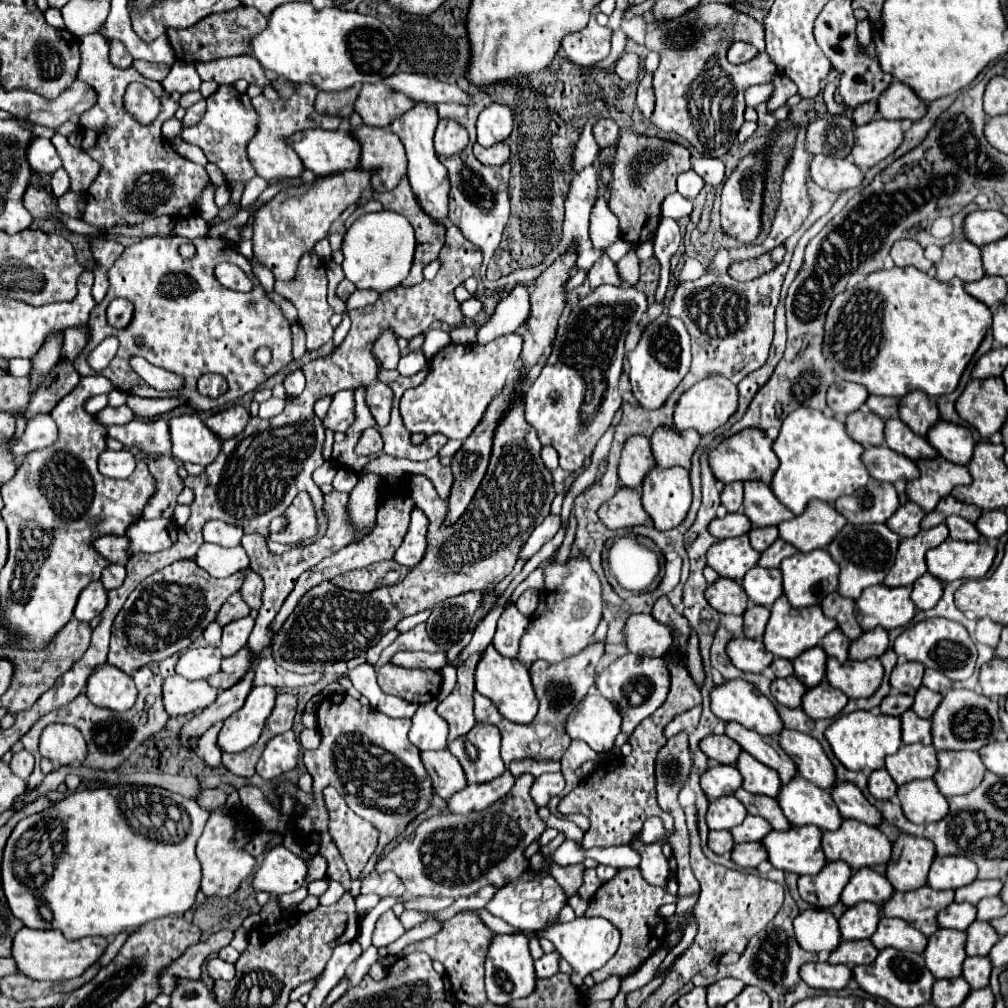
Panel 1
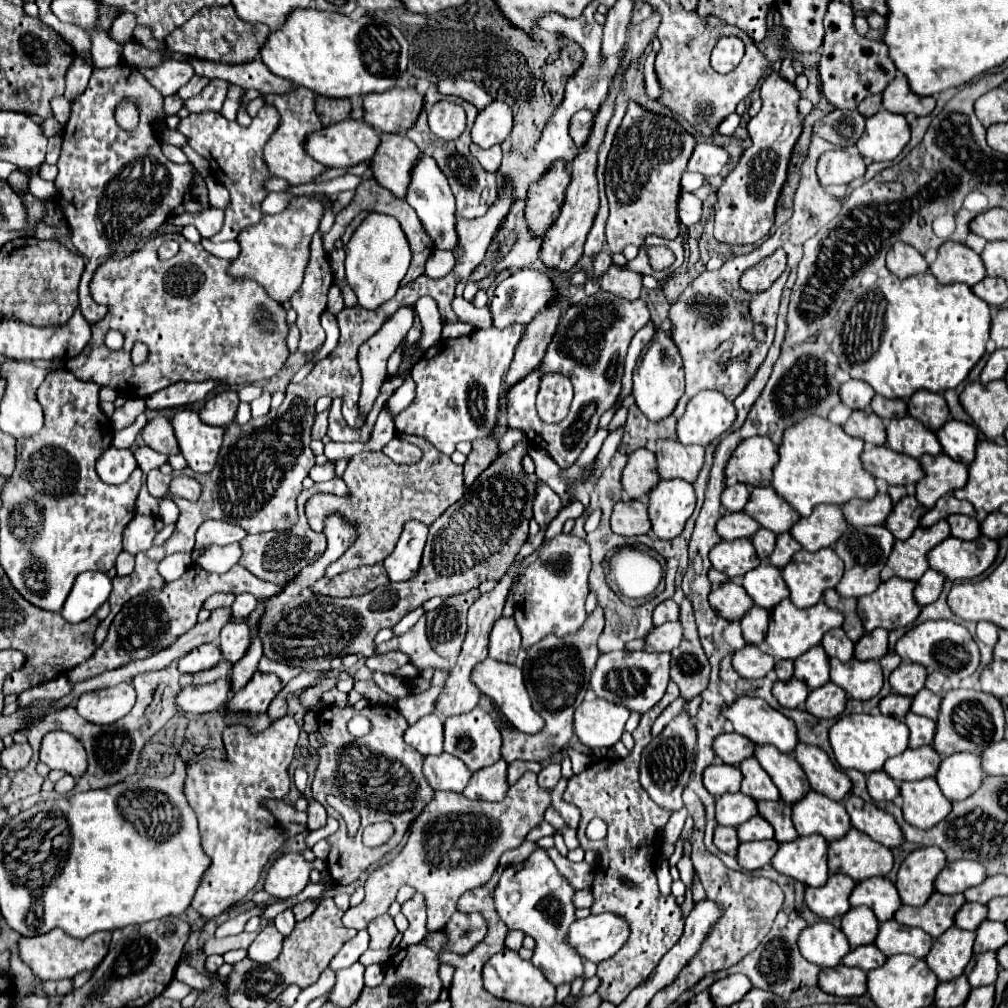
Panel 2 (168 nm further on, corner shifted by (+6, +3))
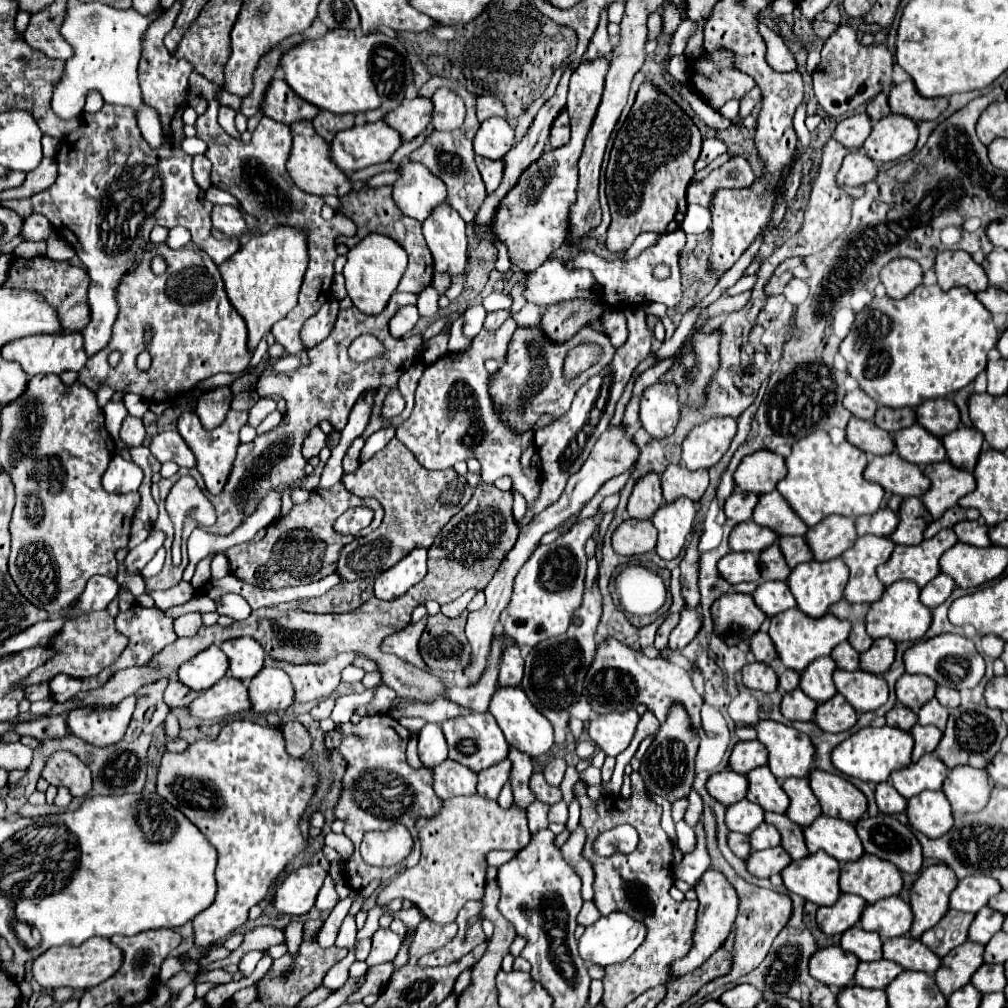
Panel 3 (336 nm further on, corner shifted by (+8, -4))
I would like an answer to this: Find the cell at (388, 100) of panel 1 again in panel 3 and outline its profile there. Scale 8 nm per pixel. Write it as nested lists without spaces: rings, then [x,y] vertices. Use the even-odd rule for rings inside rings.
[[[425,97],[405,99],[399,107],[385,115],[385,121],[389,123],[389,127],[399,131],[403,141],[411,141],[431,123],[431,111],[433,111],[431,99]]]

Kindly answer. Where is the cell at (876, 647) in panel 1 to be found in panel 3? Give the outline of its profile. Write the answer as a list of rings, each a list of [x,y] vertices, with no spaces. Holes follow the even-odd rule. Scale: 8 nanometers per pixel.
[[[887,637],[875,639],[873,647],[869,647],[869,651],[861,653],[859,669],[867,671],[867,673],[883,675],[891,667],[893,659],[895,659],[895,643]]]

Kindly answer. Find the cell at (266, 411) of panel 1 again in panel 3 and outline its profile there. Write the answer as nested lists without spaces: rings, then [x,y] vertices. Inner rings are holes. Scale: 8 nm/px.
[[[261,397],[251,409],[249,409],[249,425],[251,427],[257,427],[271,411],[275,411],[277,409],[277,403],[275,403],[275,399],[271,399],[271,397]]]

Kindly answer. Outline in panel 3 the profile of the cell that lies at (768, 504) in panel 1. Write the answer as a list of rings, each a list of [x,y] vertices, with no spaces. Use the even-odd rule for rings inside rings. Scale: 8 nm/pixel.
[[[777,493],[759,495],[759,503],[751,517],[757,525],[769,527],[779,537],[783,535],[805,535],[807,525],[797,517],[797,513],[789,507],[789,503]]]

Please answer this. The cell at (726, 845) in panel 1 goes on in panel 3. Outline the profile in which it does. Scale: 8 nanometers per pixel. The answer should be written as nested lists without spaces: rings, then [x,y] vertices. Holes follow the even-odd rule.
[[[729,833],[727,835],[727,845],[729,849],[739,857],[739,859],[747,859],[751,847],[749,847],[749,837],[741,835],[741,833]]]

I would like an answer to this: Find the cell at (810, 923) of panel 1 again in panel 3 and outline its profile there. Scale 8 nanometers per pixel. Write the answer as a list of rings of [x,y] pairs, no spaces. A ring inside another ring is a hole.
[[[829,945],[813,953],[813,959],[809,959],[809,973],[821,983],[841,989],[853,981],[857,963],[857,955],[843,951],[839,945]]]

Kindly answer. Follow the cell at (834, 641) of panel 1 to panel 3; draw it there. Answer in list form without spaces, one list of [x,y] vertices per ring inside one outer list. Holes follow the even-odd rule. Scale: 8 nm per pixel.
[[[849,641],[845,643],[839,643],[835,649],[833,649],[833,661],[837,663],[839,669],[845,669],[845,671],[855,671],[859,667],[859,653],[849,645]]]

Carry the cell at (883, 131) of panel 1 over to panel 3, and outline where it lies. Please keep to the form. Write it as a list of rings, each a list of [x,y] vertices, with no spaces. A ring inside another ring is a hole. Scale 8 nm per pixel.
[[[887,115],[873,123],[873,131],[863,143],[865,153],[877,163],[897,161],[911,153],[917,143],[917,125],[903,115]]]

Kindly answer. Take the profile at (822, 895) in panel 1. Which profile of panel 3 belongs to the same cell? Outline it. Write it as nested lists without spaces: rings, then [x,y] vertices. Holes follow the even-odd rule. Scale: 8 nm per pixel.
[[[843,893],[833,907],[817,909],[817,925],[827,935],[843,933],[859,921],[863,909],[865,909],[865,899],[857,899],[857,895]]]

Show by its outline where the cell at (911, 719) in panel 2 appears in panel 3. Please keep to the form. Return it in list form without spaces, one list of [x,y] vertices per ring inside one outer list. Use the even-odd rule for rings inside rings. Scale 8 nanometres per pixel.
[[[913,725],[913,729],[911,729],[911,735],[913,735],[913,739],[915,739],[915,747],[913,747],[913,761],[919,761],[925,753],[931,753],[931,751],[935,751],[935,747],[939,745],[939,741],[941,741],[941,731],[937,729],[937,727],[933,727],[933,725]]]

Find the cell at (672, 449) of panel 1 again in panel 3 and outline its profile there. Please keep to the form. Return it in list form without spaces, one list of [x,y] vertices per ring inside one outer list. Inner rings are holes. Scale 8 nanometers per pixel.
[[[671,463],[661,475],[665,501],[675,501],[677,497],[689,497],[691,501],[699,501],[707,485],[709,485],[709,473],[705,469],[689,471],[685,465]]]

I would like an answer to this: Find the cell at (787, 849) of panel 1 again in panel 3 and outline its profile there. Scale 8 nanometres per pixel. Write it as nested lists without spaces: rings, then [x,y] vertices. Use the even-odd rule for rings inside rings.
[[[817,851],[807,855],[805,859],[791,861],[785,871],[781,871],[783,885],[801,895],[815,905],[833,905],[839,895],[839,863],[837,859],[825,855],[825,851]]]

